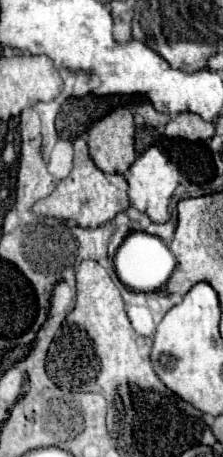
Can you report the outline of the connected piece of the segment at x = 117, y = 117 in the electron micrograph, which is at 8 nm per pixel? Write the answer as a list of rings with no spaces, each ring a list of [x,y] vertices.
[[[128,106],[116,108],[88,130],[94,164],[106,174],[124,174],[136,160],[134,118]]]

